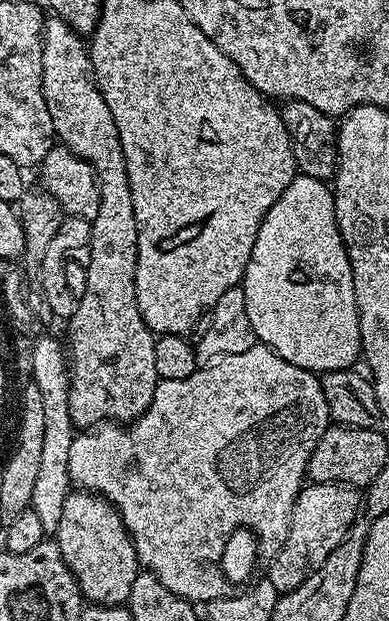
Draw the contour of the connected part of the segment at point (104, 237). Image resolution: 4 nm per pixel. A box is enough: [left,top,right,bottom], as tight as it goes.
[42,17,157,429]

